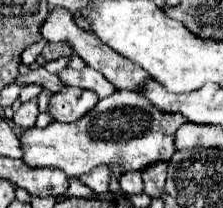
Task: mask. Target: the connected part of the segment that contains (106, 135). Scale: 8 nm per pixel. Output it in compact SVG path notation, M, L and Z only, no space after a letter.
M115 91L111 97L101 99L99 105L87 113L83 119L75 123L51 123L45 129L31 127L25 133L21 133L21 143L23 143L23 161L29 167L53 167L65 171L69 177L79 177L87 173L89 169L97 165L107 165L107 167L121 167L121 173L129 171L143 171L145 167L157 163L157 161L169 161L175 153L175 131L185 125L185 117L181 113L163 113L157 107L153 107L143 95L133 93L133 91Z

